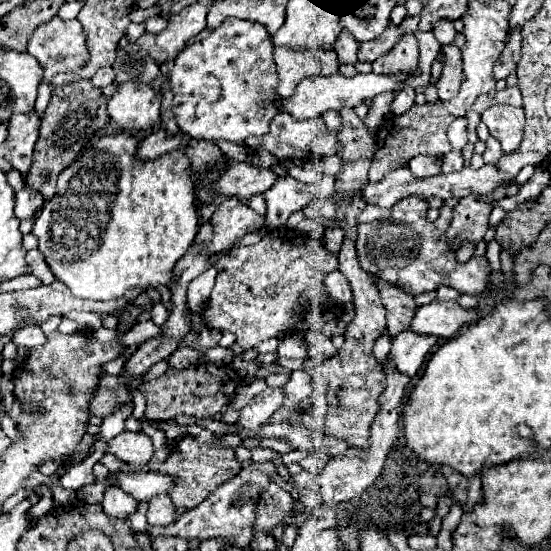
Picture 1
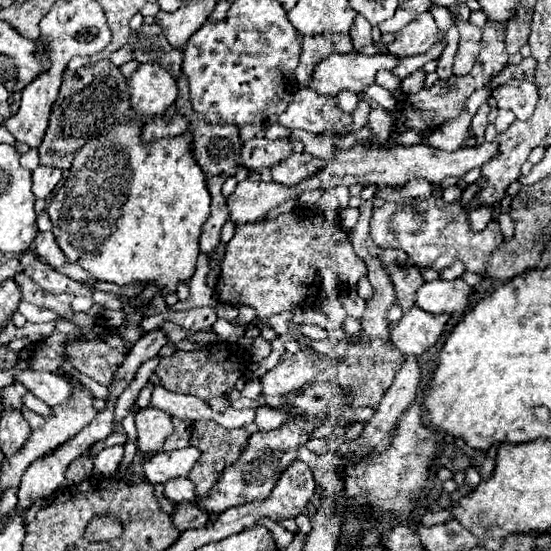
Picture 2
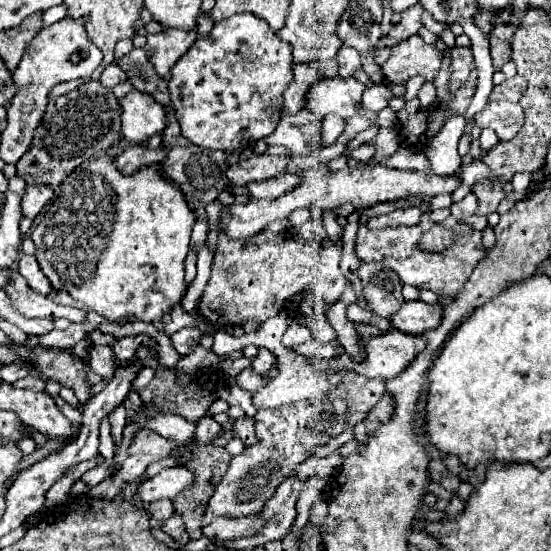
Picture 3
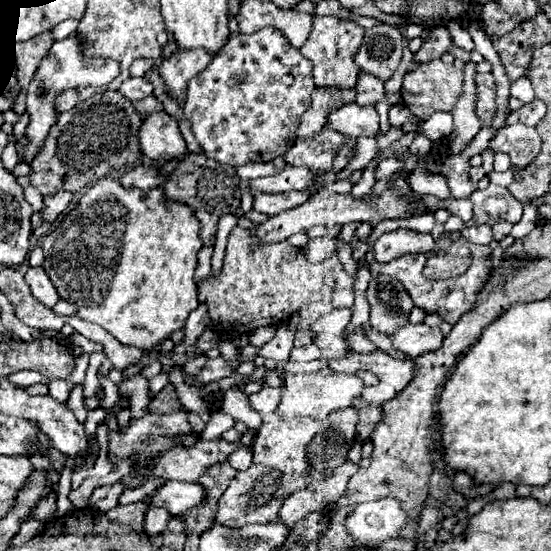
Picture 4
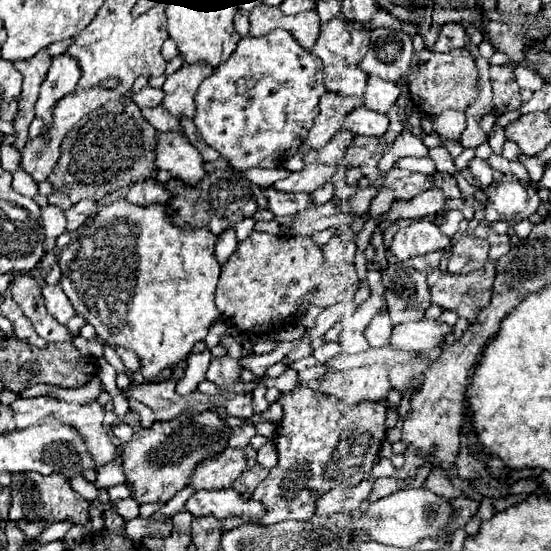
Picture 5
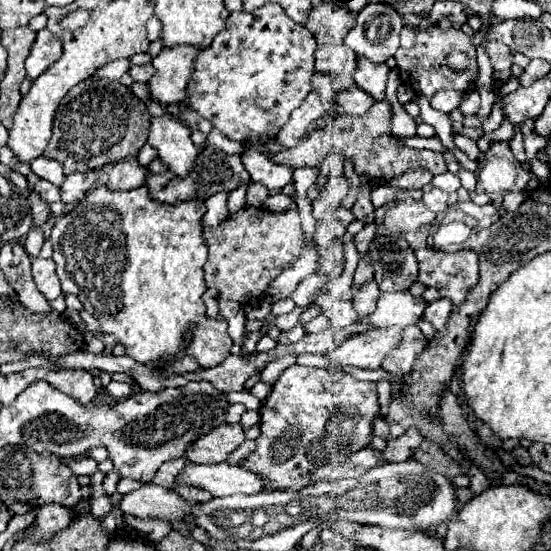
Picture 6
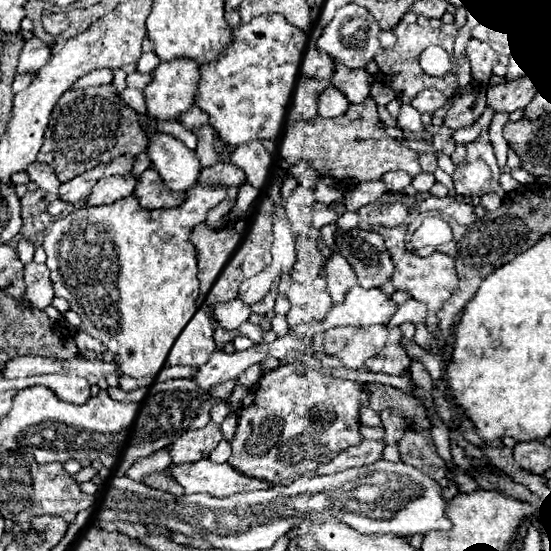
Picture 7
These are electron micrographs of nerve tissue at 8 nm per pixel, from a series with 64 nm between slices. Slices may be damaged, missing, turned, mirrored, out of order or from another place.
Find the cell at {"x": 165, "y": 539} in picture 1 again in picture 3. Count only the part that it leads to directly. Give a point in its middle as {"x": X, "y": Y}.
{"x": 173, "y": 526}

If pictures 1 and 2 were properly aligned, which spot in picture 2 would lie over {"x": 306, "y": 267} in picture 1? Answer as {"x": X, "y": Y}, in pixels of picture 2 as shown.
{"x": 320, "y": 245}

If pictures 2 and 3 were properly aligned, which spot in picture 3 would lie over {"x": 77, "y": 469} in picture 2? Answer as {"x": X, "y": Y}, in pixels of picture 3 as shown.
{"x": 62, "y": 491}

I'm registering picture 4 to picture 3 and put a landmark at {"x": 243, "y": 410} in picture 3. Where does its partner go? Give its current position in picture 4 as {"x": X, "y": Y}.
{"x": 247, "y": 427}

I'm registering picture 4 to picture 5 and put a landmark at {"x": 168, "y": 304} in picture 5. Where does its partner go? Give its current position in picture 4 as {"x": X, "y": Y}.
{"x": 149, "y": 295}

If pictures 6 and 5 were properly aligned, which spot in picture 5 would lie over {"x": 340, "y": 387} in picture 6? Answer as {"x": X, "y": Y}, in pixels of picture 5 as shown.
{"x": 353, "y": 411}

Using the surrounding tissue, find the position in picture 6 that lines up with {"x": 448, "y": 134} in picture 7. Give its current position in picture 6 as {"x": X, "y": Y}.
{"x": 470, "y": 133}

